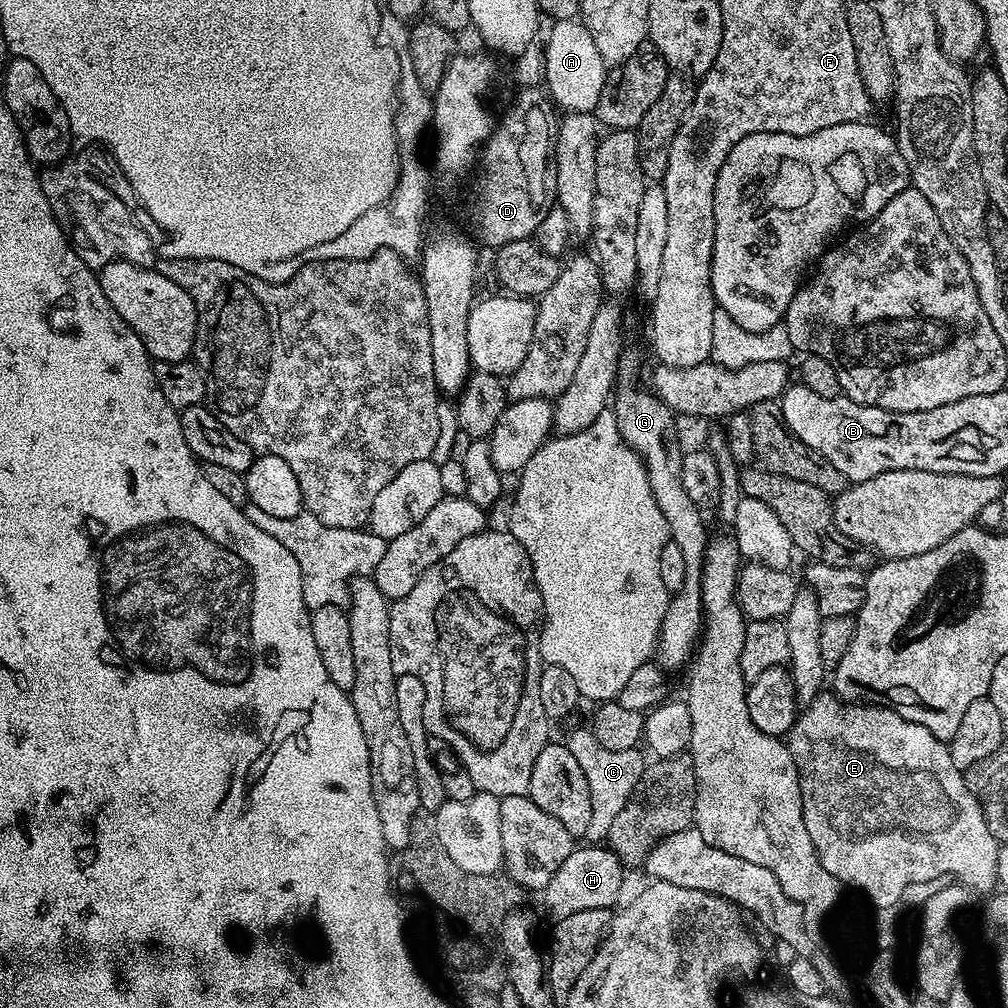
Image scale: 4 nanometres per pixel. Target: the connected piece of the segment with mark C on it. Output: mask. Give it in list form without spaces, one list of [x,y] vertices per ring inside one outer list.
[[[591,727],[576,728],[566,737],[570,754],[574,754],[578,766],[582,766],[582,774],[586,774],[586,786],[590,786],[590,826],[587,839],[592,842],[607,841],[610,826],[614,826],[614,818],[618,818],[622,806],[630,798],[634,786],[642,778],[646,760],[639,756],[636,748],[630,750],[606,750],[594,738]]]

